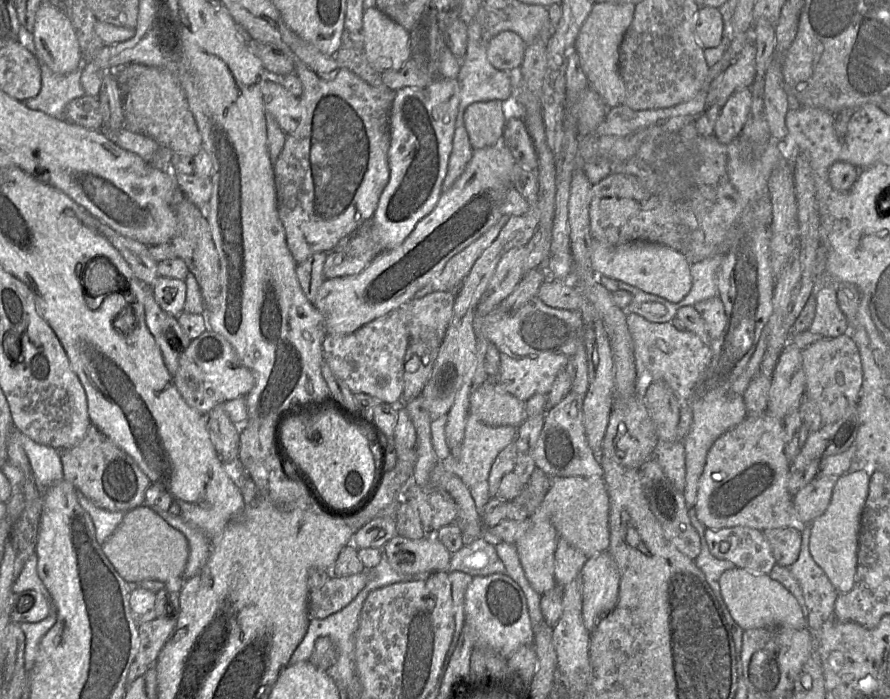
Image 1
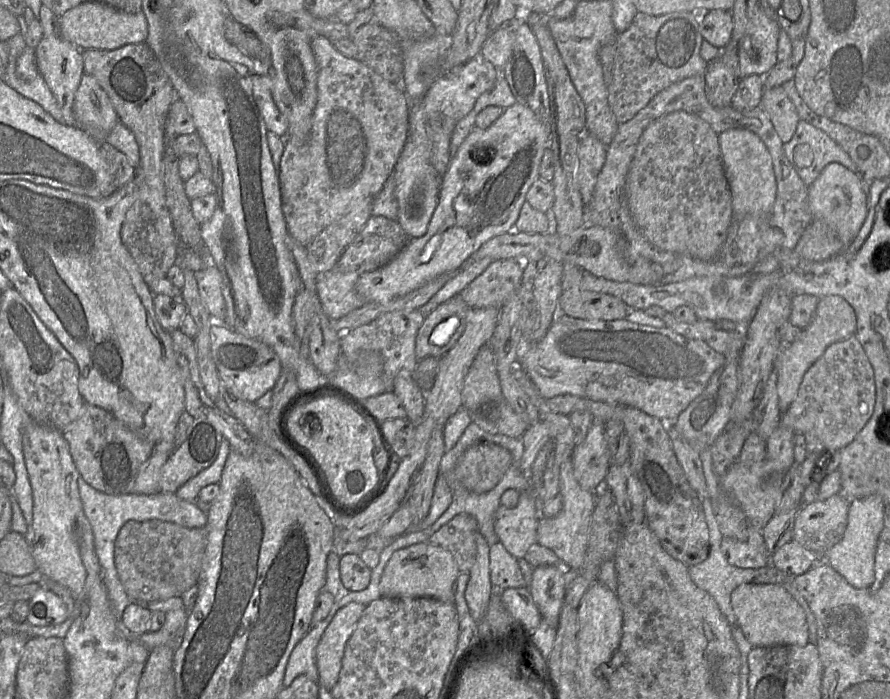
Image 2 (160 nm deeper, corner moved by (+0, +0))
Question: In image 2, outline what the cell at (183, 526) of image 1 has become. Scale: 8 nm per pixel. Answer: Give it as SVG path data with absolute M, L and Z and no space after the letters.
M81 476L78 478L78 490L85 515L93 531L95 549L102 567L103 581L110 603L120 621L124 609L131 602L119 579L114 562L115 541L121 527L130 520L158 519L187 528L203 528L207 524L207 513L202 511L195 501L180 499L175 493L109 495L90 486Z

